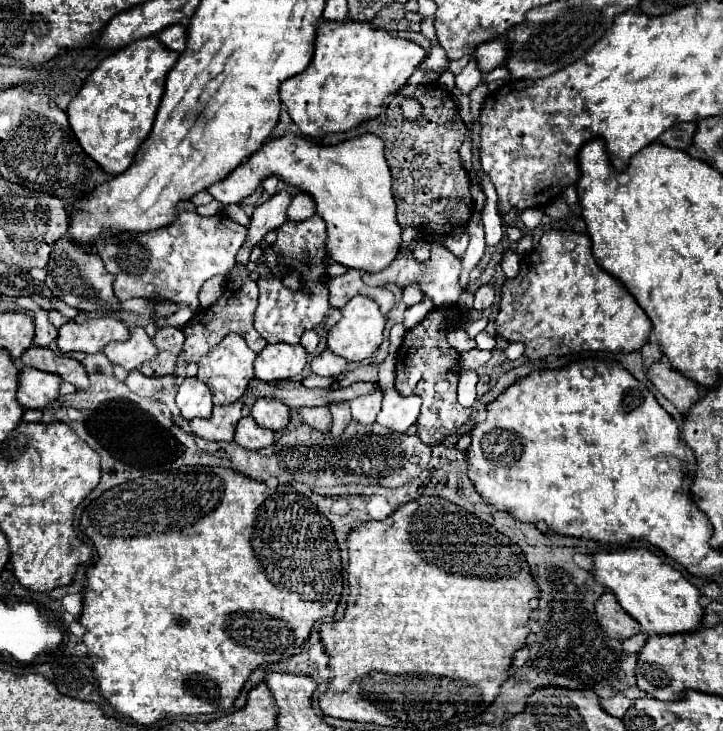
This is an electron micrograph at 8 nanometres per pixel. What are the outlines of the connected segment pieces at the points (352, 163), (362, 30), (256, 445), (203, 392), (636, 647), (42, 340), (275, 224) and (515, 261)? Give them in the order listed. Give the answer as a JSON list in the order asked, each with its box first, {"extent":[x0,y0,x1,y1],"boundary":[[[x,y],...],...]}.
[{"extent":[208,134,402,272],"boundary":[[[280,134],[270,138],[228,178],[210,186],[208,192],[224,206],[238,204],[248,198],[268,176],[280,178],[314,200],[316,214],[326,222],[328,236],[324,250],[330,260],[346,268],[380,272],[396,258],[402,242],[402,228],[396,222],[392,178],[384,158],[384,144],[378,136],[364,134],[360,138],[330,146],[328,150],[324,146],[312,146],[310,140],[298,134]]]},{"extent":[280,20,424,138],"boundary":[[[322,20],[316,26],[314,56],[308,68],[282,82],[280,100],[304,136],[320,138],[324,134],[348,132],[366,120],[378,118],[424,58],[422,46],[392,38],[370,24]]]},{"extent":[234,416,274,450],"boundary":[[[246,416],[236,426],[234,442],[240,444],[246,450],[260,450],[260,448],[266,448],[274,442],[274,432],[268,430],[268,428],[258,426],[252,416]]]},{"extent":[176,378,212,420],"boundary":[[[184,378],[176,394],[176,406],[186,420],[212,416],[212,394],[206,384],[196,378]]]},{"extent":[624,634,648,654],"boundary":[[[636,634],[636,636],[632,636],[632,638],[628,638],[628,640],[624,640],[624,650],[628,652],[628,654],[638,654],[640,650],[642,650],[642,646],[646,644],[646,640],[648,640],[648,636],[646,634]]]},{"extent":[32,306,56,348],"boundary":[[[34,306],[32,308],[36,312],[36,318],[34,318],[34,324],[36,324],[36,336],[34,336],[34,346],[40,346],[40,348],[46,348],[50,346],[54,340],[56,340],[56,328],[48,322],[48,312]]]},{"extent":[244,192,290,250],"boundary":[[[280,192],[280,194],[274,194],[270,200],[266,200],[262,206],[258,206],[256,212],[252,214],[252,222],[248,226],[248,236],[244,246],[252,250],[264,240],[268,232],[278,230],[286,222],[288,204],[290,204],[290,194]]]},{"extent":[502,252,520,278],"boundary":[[[506,252],[502,258],[502,270],[508,278],[514,278],[520,268],[520,256],[516,252]]]}]

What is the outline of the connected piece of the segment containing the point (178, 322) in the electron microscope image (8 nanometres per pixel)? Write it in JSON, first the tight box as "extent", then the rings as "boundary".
{"extent":[163,306,192,328],"boundary":[[[184,306],[184,308],[178,308],[178,312],[176,312],[174,316],[170,316],[163,326],[180,328],[180,326],[186,324],[190,318],[192,318],[192,310],[190,310],[188,306]]]}

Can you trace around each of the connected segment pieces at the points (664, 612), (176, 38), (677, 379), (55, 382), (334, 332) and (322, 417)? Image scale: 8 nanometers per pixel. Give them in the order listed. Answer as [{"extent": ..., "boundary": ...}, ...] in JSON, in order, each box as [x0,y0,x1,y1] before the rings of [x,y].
[{"extent":[592,548,704,636],"boundary":[[[628,548],[628,550],[622,550],[622,552],[598,552],[598,554],[592,554],[592,560],[594,560],[592,574],[594,574],[596,582],[610,588],[614,592],[614,596],[618,598],[620,606],[650,636],[654,636],[654,634],[660,634],[660,636],[662,634],[688,634],[688,632],[696,632],[698,628],[702,628],[702,618],[704,618],[704,606],[700,604],[702,594],[676,568],[666,564],[662,558],[658,558],[650,550],[646,550],[646,548]]]},{"extent":[156,24,186,54],"boundary":[[[174,24],[174,26],[168,26],[162,32],[158,32],[156,38],[162,42],[164,48],[180,54],[186,46],[186,28],[182,24]]]},{"extent":[646,362,700,416],"boundary":[[[668,362],[652,364],[646,370],[646,374],[648,374],[650,382],[656,386],[656,390],[664,398],[668,398],[682,416],[686,416],[690,412],[690,408],[696,404],[696,400],[700,400],[696,382],[678,374]]]},{"extent":[16,368,60,410],"boundary":[[[20,368],[16,400],[24,408],[42,410],[52,400],[58,398],[60,376],[46,376],[46,372],[36,372],[32,368]]]},{"extent":[326,296,388,362],"boundary":[[[356,296],[352,298],[344,308],[342,308],[342,318],[340,322],[330,328],[330,332],[326,334],[326,346],[330,352],[334,352],[336,356],[344,358],[346,362],[360,362],[370,358],[376,348],[382,344],[384,338],[384,328],[386,328],[388,318],[380,312],[378,304],[368,298],[368,296]]]},{"extent":[300,406,332,432],"boundary":[[[322,406],[322,408],[300,408],[300,416],[304,418],[306,424],[310,424],[312,428],[322,430],[322,432],[328,432],[332,426],[332,416],[330,416],[330,410],[326,406]]]}]

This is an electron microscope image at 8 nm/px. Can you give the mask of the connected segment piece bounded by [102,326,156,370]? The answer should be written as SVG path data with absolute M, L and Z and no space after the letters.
M138 326L130 332L130 338L126 342L112 342L102 352L112 364L124 366L126 370L136 370L142 362L152 360L152 356L156 356L156 346L148 338L144 328Z

